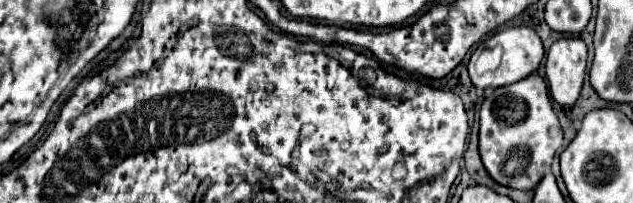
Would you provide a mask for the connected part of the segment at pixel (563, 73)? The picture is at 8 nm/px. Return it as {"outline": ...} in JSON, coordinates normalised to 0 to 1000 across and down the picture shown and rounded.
{"outline":[[[915,187],[880,197],[864,266],[864,414],[870,483],[886,522],[905,522],[918,463],[927,325],[927,227]]]}

